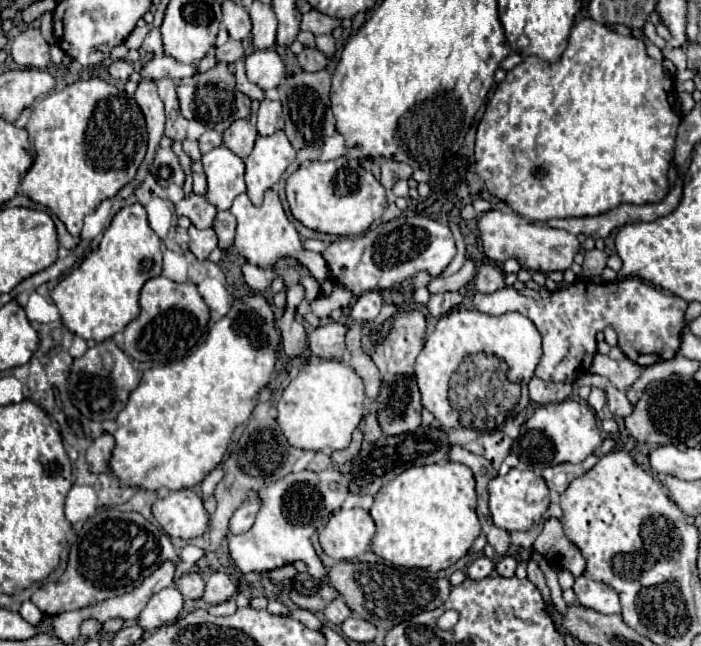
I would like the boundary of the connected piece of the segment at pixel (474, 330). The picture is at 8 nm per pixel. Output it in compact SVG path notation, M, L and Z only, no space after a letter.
M458 308L446 316L442 316L434 328L434 332L426 338L426 344L422 352L416 358L416 382L422 394L422 404L428 412L432 412L442 426L446 428L458 428L458 412L450 406L448 402L448 388L450 388L450 378L454 370L458 370L460 362L468 354L476 352L486 352L492 356L498 356L506 360L508 364L508 378L510 382L520 384L522 388L528 386L530 378L534 376L534 368L538 364L538 358L542 356L542 338L526 316L518 312L508 312L502 316L486 316L478 310L464 310Z

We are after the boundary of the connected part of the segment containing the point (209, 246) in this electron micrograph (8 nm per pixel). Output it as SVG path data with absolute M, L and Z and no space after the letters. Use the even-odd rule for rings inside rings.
M196 226L188 228L190 234L190 252L198 258L198 260L206 260L208 254L218 246L218 238L214 228L206 228L206 230L198 230Z

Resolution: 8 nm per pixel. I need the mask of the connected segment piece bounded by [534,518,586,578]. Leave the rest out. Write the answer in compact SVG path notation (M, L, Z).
M546 518L542 534L534 542L534 550L538 550L552 566L566 568L574 578L584 574L586 560L580 550L564 536L562 522L556 518Z

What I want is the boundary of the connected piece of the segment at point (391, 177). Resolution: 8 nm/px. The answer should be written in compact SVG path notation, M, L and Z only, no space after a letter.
M380 158L378 164L380 164L380 168L382 168L382 178L380 178L380 182L382 182L382 186L384 186L386 190L392 190L394 182L396 182L398 178L406 178L406 180L408 180L408 178L412 176L412 166L406 164L406 162L394 162L394 160L388 160L388 158Z

